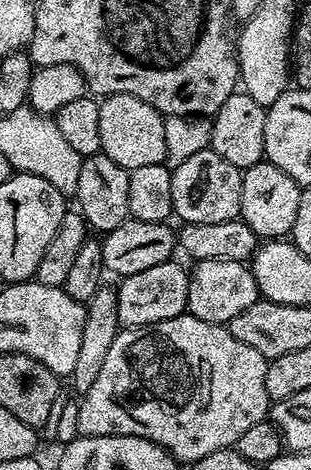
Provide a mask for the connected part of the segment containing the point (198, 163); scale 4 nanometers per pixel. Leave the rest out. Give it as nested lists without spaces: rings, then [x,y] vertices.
[[[208,147],[174,166],[173,213],[183,223],[225,223],[239,217],[241,207],[241,183],[243,170],[233,167],[226,159],[221,159],[215,150]]]

